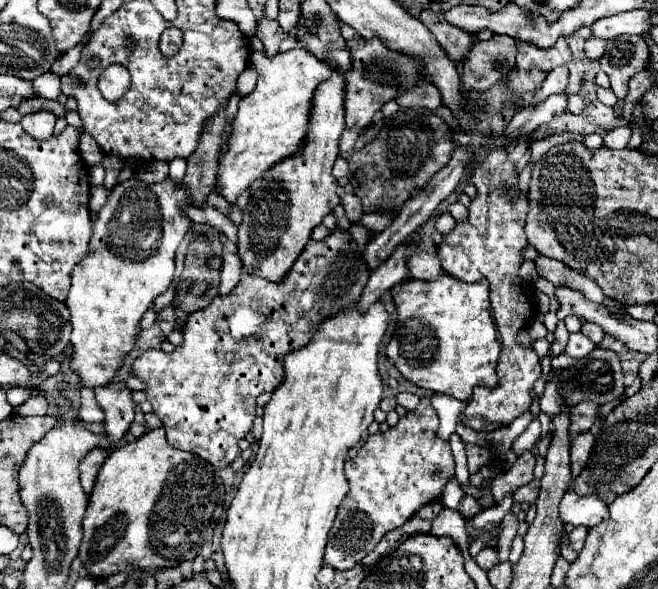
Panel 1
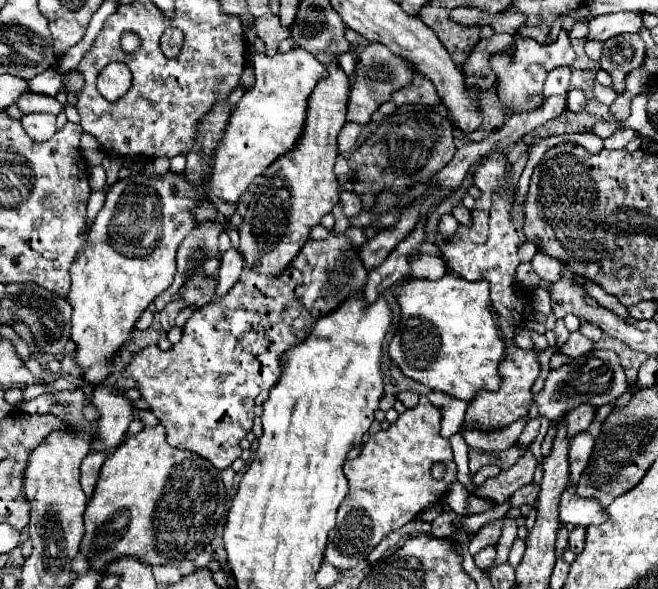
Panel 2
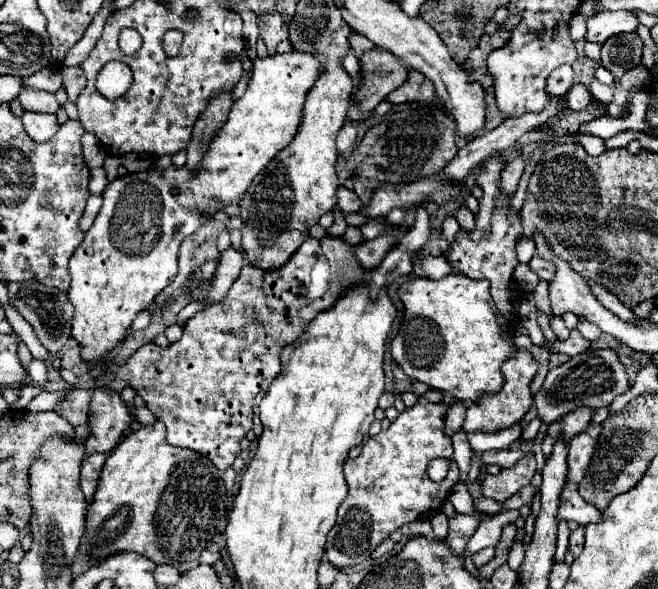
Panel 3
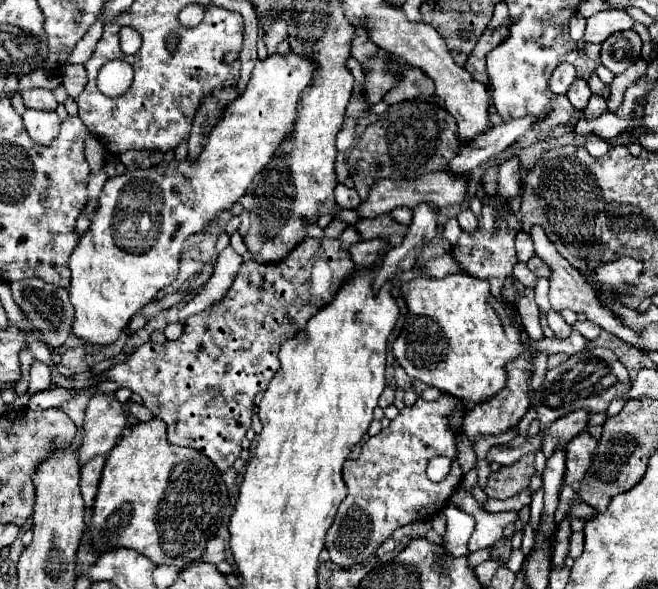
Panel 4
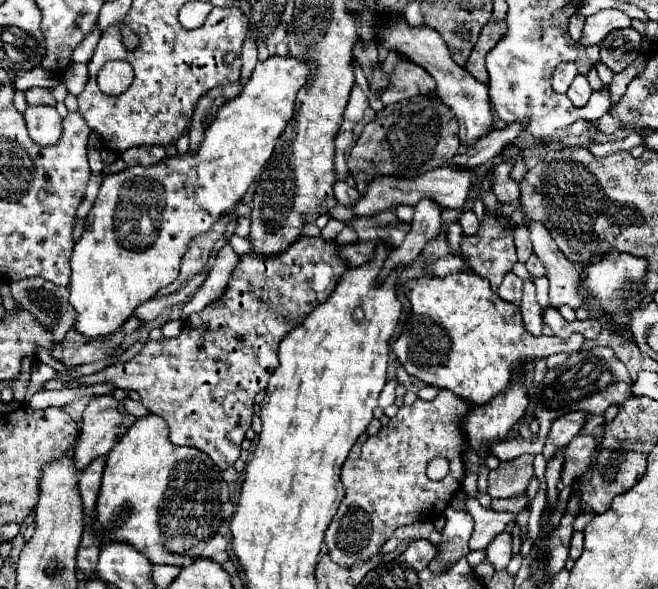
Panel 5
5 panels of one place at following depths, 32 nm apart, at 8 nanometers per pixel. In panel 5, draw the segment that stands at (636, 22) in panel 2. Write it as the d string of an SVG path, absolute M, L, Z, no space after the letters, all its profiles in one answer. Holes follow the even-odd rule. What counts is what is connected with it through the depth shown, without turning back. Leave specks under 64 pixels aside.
M600 10L592 16L586 18L584 22L584 32L582 32L582 46L592 46L592 44L600 44L608 32L616 30L616 28L626 28L630 26L630 18L620 12L620 10Z

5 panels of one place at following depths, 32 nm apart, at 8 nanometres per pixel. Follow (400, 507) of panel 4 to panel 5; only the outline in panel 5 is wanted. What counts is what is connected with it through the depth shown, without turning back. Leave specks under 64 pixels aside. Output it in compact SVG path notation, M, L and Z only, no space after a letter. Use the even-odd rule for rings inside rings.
M442 388L430 402L416 400L412 406L402 406L378 434L368 436L358 460L344 462L340 480L346 496L324 536L326 548L336 564L352 566L358 560L366 562L382 550L398 526L436 520L444 514L444 508L454 492L460 490L466 476L462 458L466 450L464 418L472 408L468 400L460 400L460 396ZM438 456L448 458L450 472L444 480L434 482L426 476L426 466Z

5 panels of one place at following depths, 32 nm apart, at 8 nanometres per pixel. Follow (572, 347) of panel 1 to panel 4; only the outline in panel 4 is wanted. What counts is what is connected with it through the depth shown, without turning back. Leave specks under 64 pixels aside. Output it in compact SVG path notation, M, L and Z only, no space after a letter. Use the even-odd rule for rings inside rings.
M466 272L446 278L414 278L402 286L408 302L408 316L402 334L392 344L392 352L408 376L436 386L464 402L486 402L498 394L508 382L506 364L522 354L578 354L586 346L580 332L572 332L570 340L540 338L522 342L518 312L503 306L490 294L488 280L476 280Z

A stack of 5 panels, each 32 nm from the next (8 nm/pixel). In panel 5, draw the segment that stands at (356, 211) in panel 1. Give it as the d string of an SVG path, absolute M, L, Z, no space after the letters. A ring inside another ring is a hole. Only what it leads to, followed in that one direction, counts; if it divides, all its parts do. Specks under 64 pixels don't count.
M336 180L334 194L336 194L338 204L342 204L342 206L352 206L358 200L358 190L348 186L344 180Z

